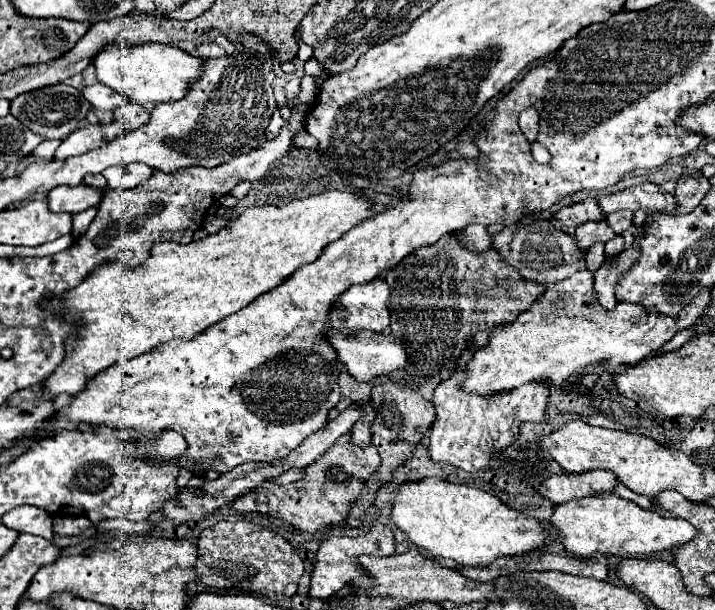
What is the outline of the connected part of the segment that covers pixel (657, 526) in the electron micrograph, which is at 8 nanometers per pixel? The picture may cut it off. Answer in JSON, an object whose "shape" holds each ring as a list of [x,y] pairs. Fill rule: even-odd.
{"shape":[[[595,495],[583,499],[571,499],[555,507],[551,523],[561,531],[561,543],[575,557],[591,557],[593,553],[639,557],[647,559],[661,551],[673,551],[679,545],[689,543],[695,537],[695,527],[685,519],[667,519],[657,513],[645,511],[633,501],[619,495]]]}

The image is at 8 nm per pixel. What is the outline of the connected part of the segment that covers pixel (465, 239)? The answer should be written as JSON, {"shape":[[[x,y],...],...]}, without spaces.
{"shape":[[[469,225],[459,233],[459,243],[463,247],[467,247],[469,251],[485,251],[491,247],[491,235],[485,231],[483,225]]]}

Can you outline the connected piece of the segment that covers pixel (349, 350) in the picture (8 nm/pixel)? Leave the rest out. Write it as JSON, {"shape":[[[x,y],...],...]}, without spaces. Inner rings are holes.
{"shape":[[[359,331],[353,335],[331,333],[331,345],[335,347],[339,361],[349,367],[349,373],[355,381],[373,381],[381,375],[389,375],[393,371],[401,371],[407,365],[407,353],[399,337],[393,333],[373,333],[373,331]]]}

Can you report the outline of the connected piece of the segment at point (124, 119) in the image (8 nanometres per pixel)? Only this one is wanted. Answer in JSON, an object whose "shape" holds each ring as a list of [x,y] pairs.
{"shape":[[[127,101],[127,103],[123,103],[123,107],[119,107],[115,111],[115,121],[119,121],[125,131],[135,131],[137,127],[141,127],[149,121],[149,113],[145,107],[141,107],[133,101]]]}

